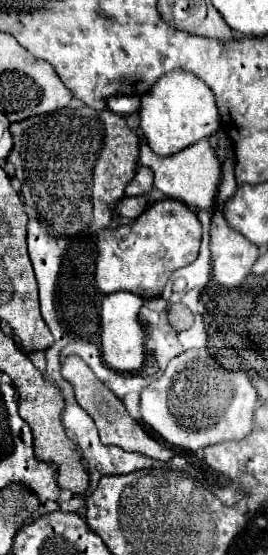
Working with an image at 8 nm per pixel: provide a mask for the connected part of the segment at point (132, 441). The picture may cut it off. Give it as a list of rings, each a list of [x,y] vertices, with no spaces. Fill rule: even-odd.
[[[68,355],[62,363],[62,377],[74,387],[74,395],[78,405],[94,419],[96,427],[98,427],[98,435],[100,441],[104,445],[116,445],[122,447],[124,451],[134,451],[134,453],[142,453],[148,455],[152,459],[158,461],[168,461],[170,457],[174,457],[174,449],[168,445],[160,445],[156,439],[148,437],[146,431],[128,415],[126,407],[122,405],[122,401],[90,371],[90,367],[76,355]]]

